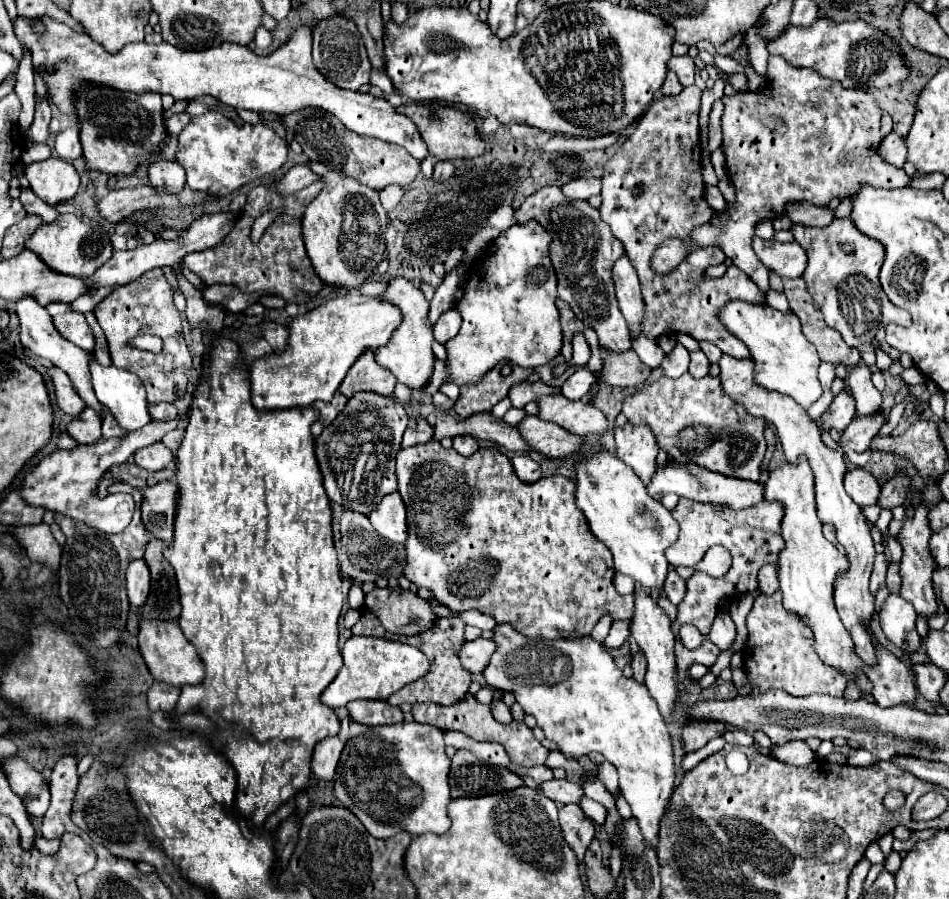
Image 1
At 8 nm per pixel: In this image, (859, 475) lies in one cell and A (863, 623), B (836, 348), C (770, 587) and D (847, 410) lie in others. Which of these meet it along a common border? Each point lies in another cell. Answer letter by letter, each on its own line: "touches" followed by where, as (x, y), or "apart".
A: touches (848, 493)
B: apart
C: apart
D: apart

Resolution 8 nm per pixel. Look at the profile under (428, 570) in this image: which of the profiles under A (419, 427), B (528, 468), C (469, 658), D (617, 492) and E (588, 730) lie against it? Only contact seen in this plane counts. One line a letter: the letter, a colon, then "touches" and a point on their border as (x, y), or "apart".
A: touches (416, 443)
B: touches (519, 477)
C: apart
D: touches (589, 527)
E: touches (540, 638)

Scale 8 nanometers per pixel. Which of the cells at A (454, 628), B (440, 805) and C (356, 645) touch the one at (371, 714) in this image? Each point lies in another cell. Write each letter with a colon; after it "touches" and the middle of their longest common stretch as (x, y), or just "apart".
A: touches (391, 704)
B: touches (375, 725)
C: touches (365, 699)

